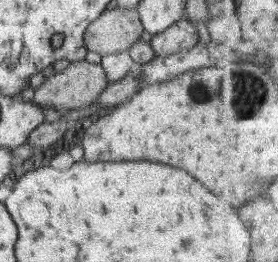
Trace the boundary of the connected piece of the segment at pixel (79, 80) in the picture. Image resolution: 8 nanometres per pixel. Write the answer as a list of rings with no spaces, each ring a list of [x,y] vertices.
[[[85,59],[72,62],[68,69],[46,78],[45,82],[35,90],[34,103],[39,106],[54,106],[58,110],[80,109],[92,104],[97,96],[109,85],[102,65],[88,63]]]

